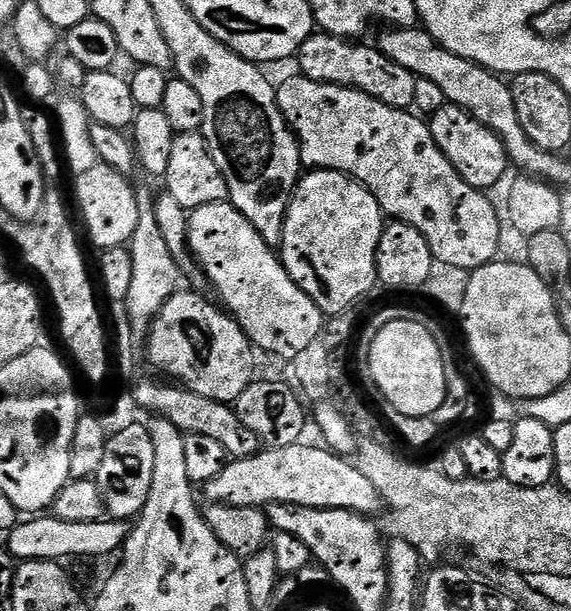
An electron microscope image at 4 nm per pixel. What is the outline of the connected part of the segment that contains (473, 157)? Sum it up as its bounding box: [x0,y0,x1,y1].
[427,102,511,190]

